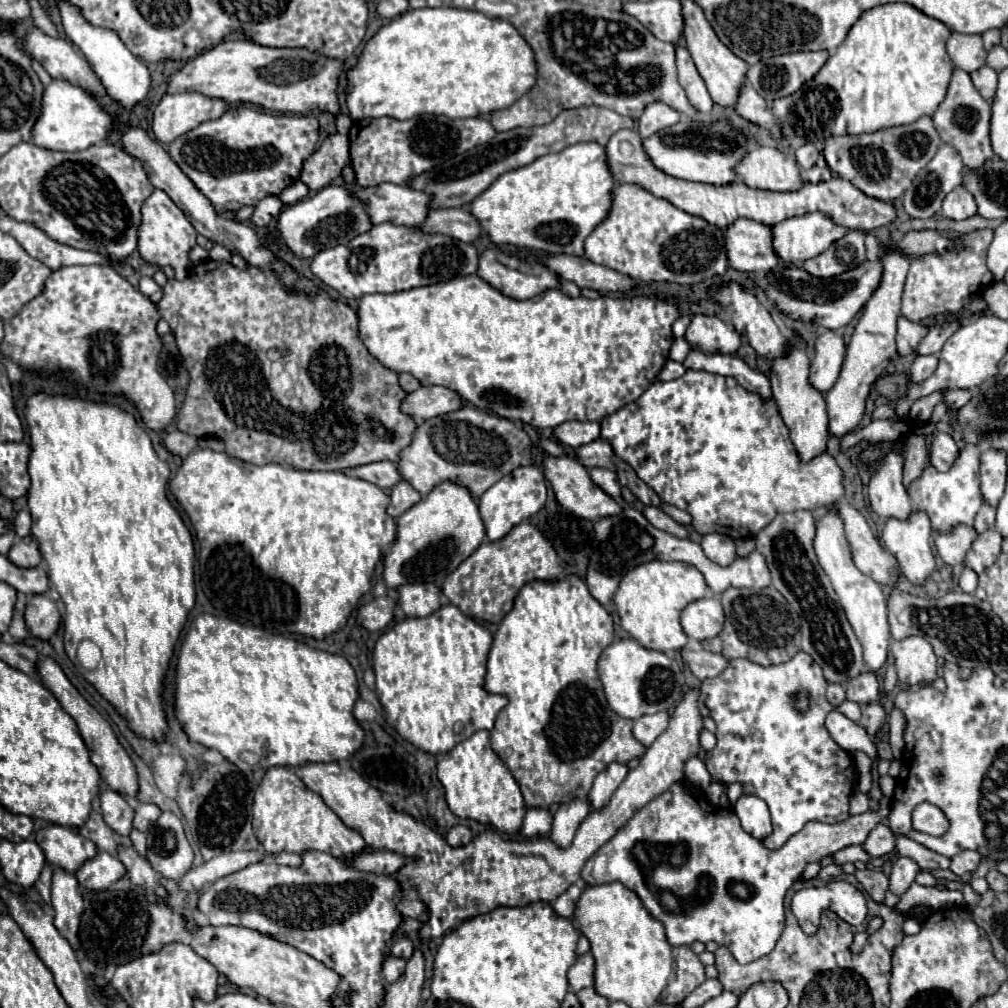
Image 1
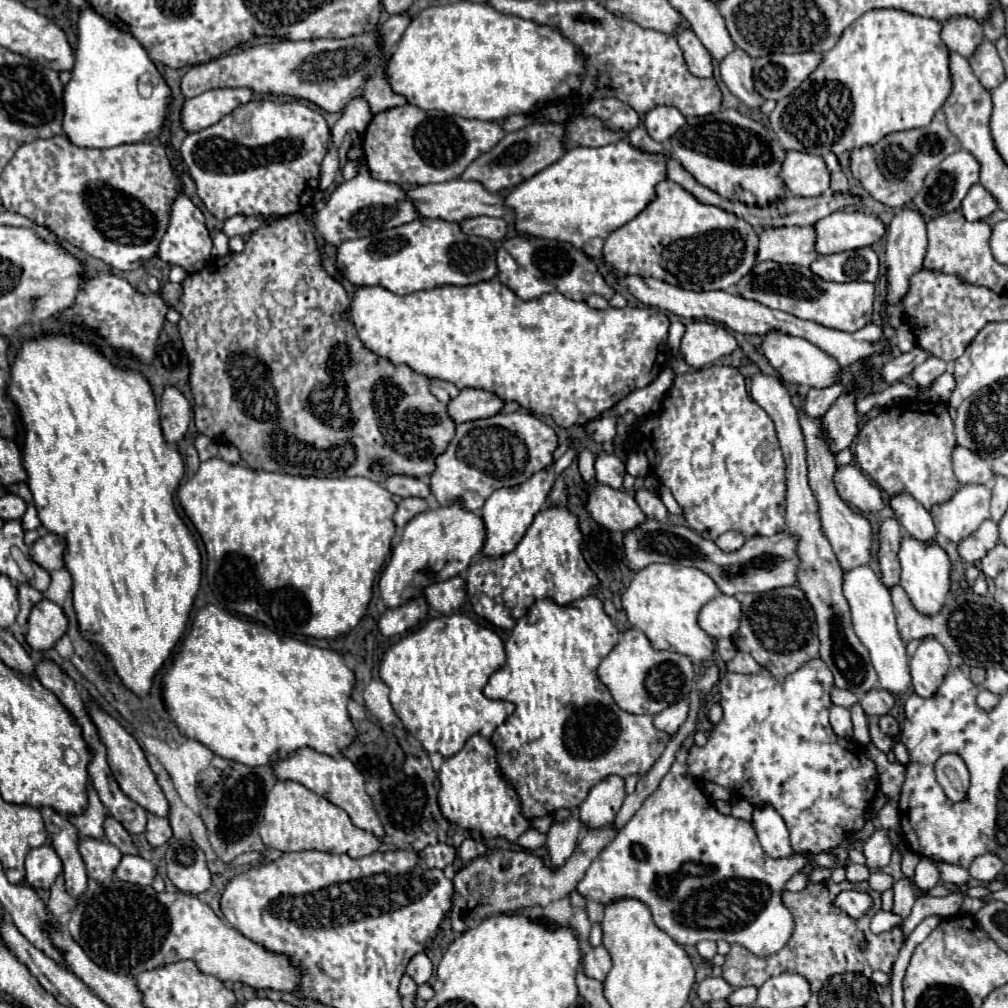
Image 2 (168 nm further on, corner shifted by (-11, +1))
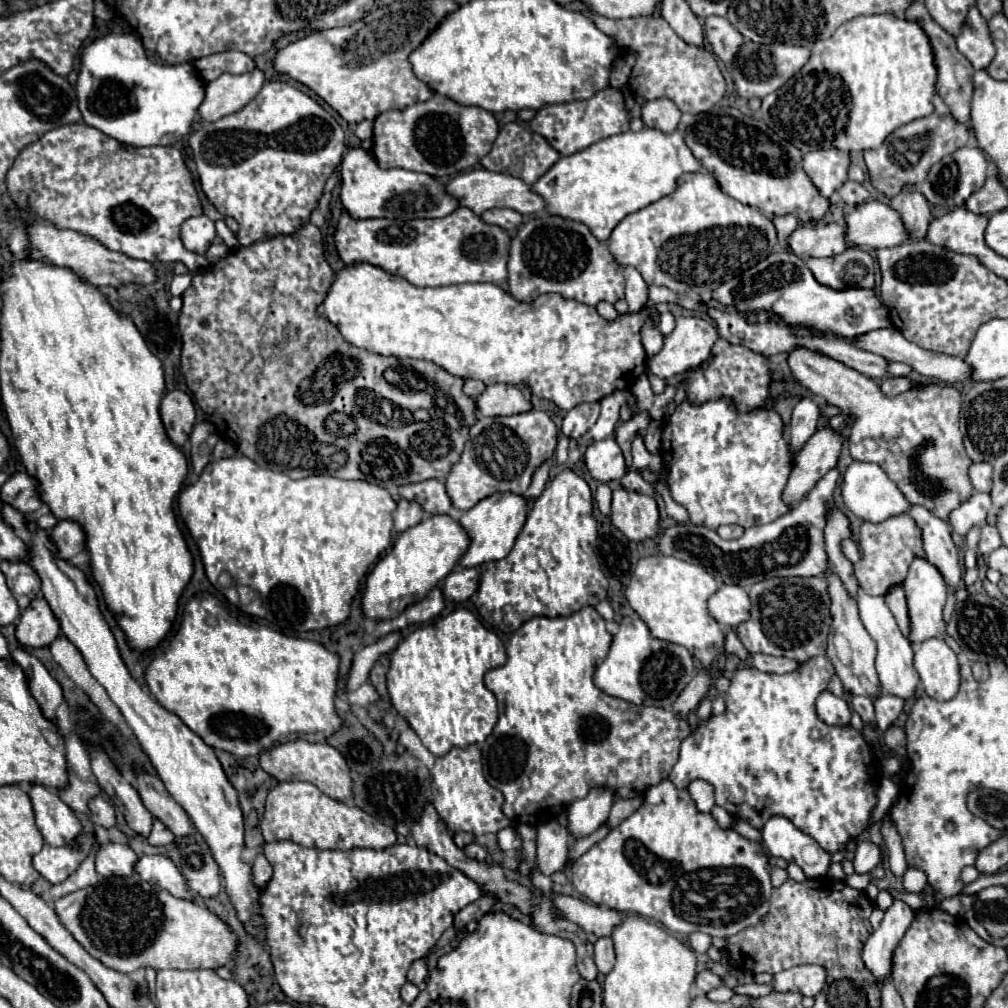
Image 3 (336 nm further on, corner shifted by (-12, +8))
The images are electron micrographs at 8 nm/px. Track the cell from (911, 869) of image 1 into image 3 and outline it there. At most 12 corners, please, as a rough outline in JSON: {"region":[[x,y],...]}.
{"region":[[893,900],[865,942],[863,962],[879,982],[913,918]]}

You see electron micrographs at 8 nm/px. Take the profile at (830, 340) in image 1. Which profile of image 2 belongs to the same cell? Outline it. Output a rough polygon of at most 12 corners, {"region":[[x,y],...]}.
{"region":[[842,385],[810,389],[804,413],[812,419],[826,415],[840,397]]}

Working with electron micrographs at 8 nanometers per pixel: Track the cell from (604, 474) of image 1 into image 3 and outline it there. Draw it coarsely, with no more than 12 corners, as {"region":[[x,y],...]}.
{"region":[[613,438],[589,444],[585,464],[599,482],[621,480],[627,472]]}

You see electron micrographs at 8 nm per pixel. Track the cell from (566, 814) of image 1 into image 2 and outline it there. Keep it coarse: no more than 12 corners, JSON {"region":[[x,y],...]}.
{"region":[[578,817],[548,829],[546,849],[554,867],[574,853]]}

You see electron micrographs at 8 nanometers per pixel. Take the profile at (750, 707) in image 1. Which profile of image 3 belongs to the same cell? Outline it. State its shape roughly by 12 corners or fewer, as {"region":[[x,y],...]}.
{"region":[[825,656],[737,668],[669,774],[827,852],[869,826],[879,764],[819,720]]}

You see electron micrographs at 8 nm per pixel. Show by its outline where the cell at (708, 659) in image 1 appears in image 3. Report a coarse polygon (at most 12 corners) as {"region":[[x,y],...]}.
{"region":[[749,654],[747,664],[761,672],[787,674],[797,660]]}

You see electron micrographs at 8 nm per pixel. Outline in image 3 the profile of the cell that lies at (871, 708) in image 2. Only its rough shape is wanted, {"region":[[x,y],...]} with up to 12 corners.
{"region":[[881,694],[873,700],[879,732],[895,724],[903,698]]}

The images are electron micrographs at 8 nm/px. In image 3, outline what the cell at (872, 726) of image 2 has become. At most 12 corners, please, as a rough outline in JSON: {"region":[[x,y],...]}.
{"region":[[853,696],[853,710],[865,724],[875,726],[873,700],[869,696]]}

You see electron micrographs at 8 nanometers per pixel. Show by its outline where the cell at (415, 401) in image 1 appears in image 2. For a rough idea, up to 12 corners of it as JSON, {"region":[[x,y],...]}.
{"region":[[462,389],[448,403],[456,423],[488,419],[504,401],[486,389]]}

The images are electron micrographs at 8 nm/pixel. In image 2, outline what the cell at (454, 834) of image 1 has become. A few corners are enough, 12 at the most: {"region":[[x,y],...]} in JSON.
{"region":[[466,839],[460,847],[464,863],[486,853],[482,841]]}

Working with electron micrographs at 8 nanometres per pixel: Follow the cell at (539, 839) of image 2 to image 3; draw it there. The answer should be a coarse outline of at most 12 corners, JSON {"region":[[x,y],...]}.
{"region":[[515,828],[497,834],[499,848],[507,854],[521,848]]}

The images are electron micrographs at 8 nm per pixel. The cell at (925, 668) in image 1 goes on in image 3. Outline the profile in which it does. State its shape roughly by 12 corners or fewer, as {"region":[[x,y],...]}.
{"region":[[929,638],[915,652],[927,696],[949,700],[959,690],[957,654]]}

